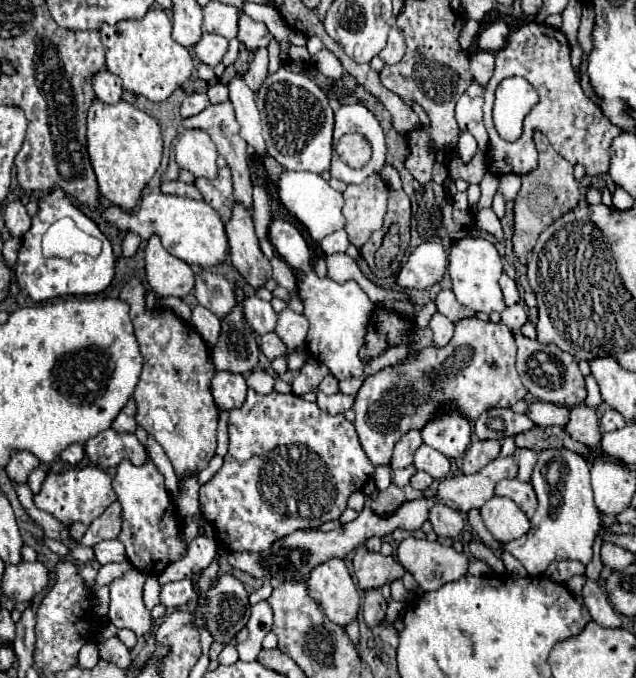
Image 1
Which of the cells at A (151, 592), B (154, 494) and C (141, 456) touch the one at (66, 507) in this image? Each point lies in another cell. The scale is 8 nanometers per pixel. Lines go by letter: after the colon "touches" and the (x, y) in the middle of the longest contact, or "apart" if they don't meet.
A: apart
B: touches (113, 489)
C: touches (96, 465)

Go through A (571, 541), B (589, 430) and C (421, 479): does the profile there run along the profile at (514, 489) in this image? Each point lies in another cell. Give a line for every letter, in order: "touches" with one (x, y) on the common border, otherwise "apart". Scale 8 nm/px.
A: touches (536, 499)
B: apart
C: apart

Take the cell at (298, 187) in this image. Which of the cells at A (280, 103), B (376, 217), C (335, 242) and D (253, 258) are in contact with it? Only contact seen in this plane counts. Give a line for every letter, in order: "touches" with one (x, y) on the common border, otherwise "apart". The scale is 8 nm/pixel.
A: touches (302, 170)
B: touches (342, 211)
C: touches (330, 233)
D: apart

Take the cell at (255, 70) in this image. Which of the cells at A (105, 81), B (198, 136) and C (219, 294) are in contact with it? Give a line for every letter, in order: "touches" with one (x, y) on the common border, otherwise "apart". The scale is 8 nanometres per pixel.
A: apart
B: apart
C: apart

